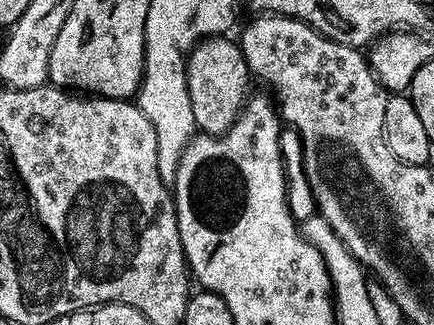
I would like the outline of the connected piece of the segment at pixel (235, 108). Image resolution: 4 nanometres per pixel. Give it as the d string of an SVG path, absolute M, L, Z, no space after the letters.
M213 35L211 39L202 39L192 48L188 56L188 92L190 109L194 109L194 121L205 135L224 135L240 116L246 100L249 98L248 79L250 72L246 57L235 38Z

